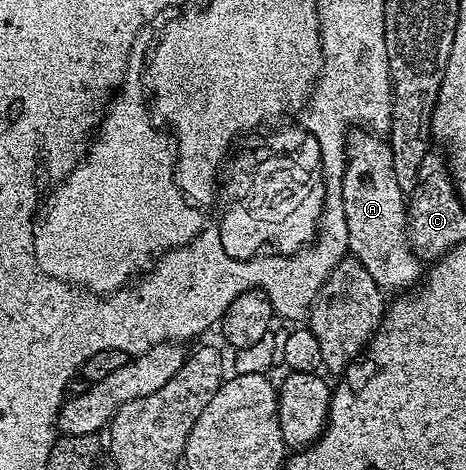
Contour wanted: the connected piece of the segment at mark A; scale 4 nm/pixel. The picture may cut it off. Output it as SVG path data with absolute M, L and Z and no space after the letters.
M349 133L348 144L344 148L342 204L346 212L351 257L363 264L366 272L370 272L385 292L404 292L415 287L422 278L422 262L408 245L406 191L398 188L392 150L379 133Z

